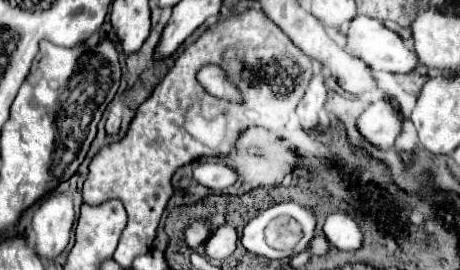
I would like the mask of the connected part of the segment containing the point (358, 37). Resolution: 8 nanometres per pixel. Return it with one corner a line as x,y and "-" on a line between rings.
358,16
352,24
348,24
346,50
350,54
362,58
372,70
386,70
392,74
410,74
418,66
416,52
410,46
406,46
406,42
400,34
386,28
380,20
366,18
366,16

